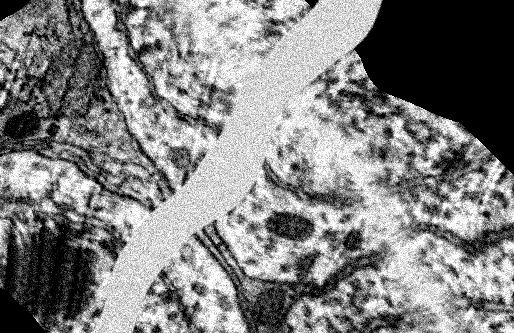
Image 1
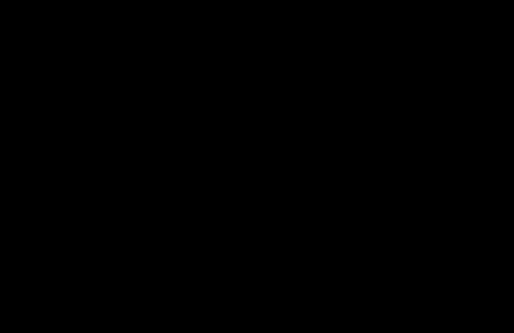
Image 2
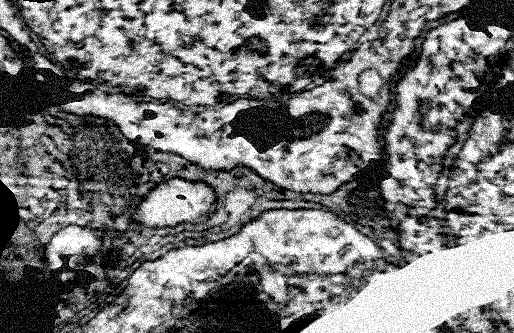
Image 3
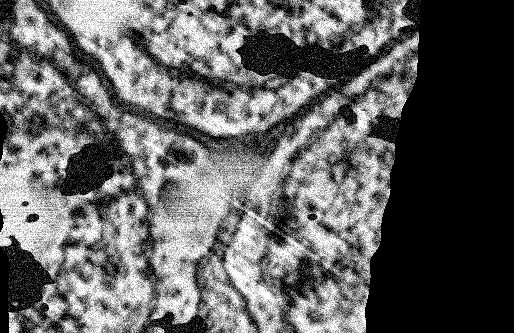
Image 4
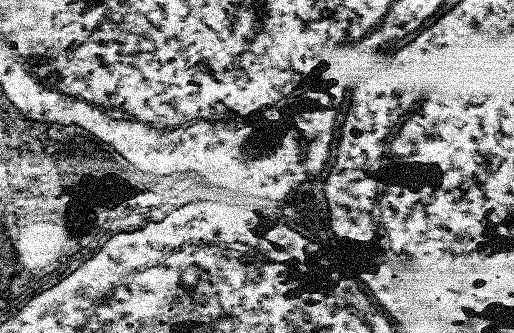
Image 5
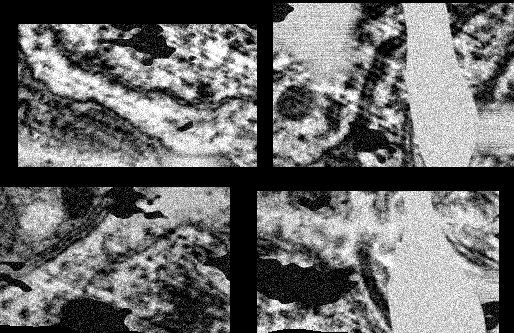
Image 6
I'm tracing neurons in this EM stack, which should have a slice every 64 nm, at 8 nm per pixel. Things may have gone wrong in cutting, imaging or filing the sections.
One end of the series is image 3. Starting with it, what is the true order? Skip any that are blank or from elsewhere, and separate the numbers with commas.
3, 1, 6, 5, 4

